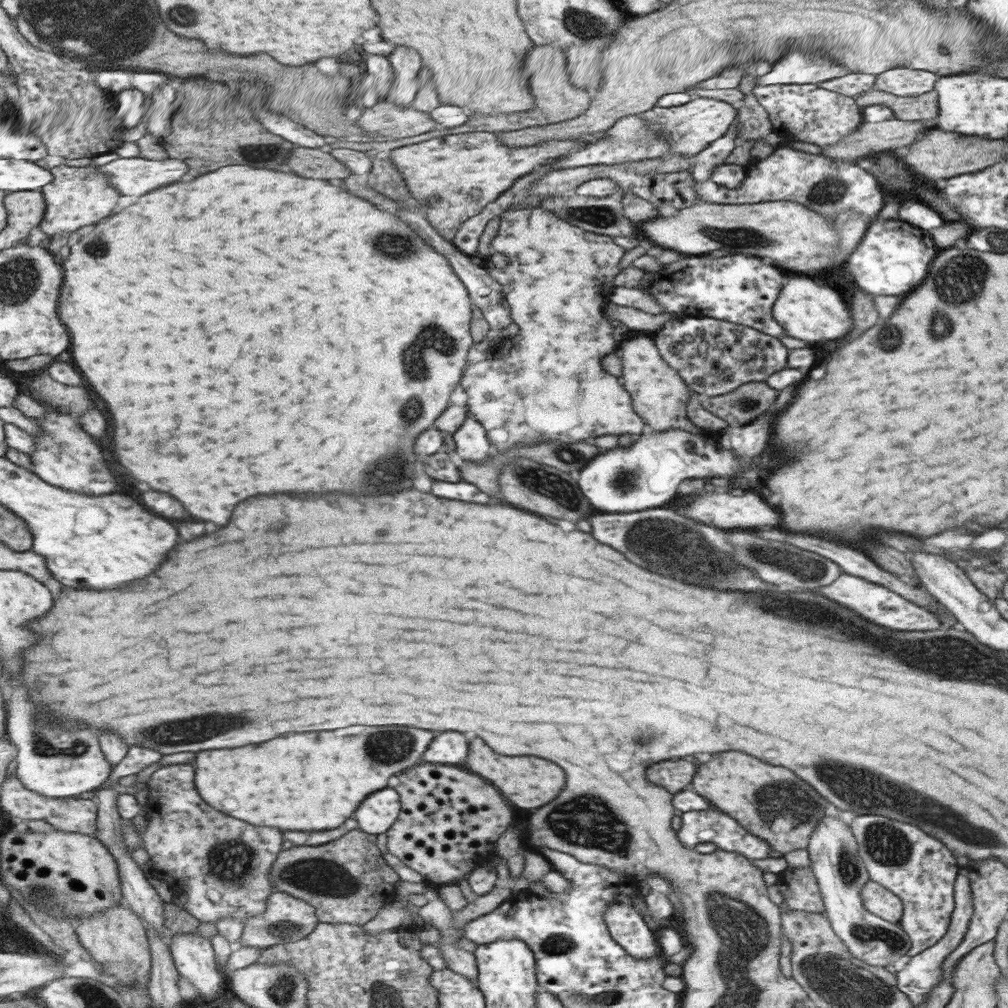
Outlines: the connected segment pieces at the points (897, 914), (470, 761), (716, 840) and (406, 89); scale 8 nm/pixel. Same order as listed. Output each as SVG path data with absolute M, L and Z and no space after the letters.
M869 881L861 888L864 905L871 913L878 914L891 923L899 923L904 915L904 904L896 893L885 886Z
M474 738L470 742L470 752L464 767L494 782L494 785L504 793L506 800L510 800L510 803L519 810L538 810L544 807L544 804L552 802L564 788L564 770L554 762L536 756L500 756L492 752L480 738Z
M715 808L714 810L710 809L700 812L686 812L680 818L682 819L682 826L678 830L678 836L683 845L689 849L694 849L696 844L701 842L711 842L718 849L728 852L739 852L742 856L749 857L750 860L768 858L768 854L772 850L765 840L752 836L748 830L744 830L738 824L736 819L730 818L728 814L724 814Z
M404 46L395 47L394 52L387 57L395 75L393 82L389 84L391 89L385 100L395 102L395 105L410 107L419 87L415 78L423 66L423 60L416 50Z

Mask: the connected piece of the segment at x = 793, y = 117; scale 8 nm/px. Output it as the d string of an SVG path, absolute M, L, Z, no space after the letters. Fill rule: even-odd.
M819 84L756 85L753 94L766 109L774 131L784 141L802 140L818 146L838 144L863 122L861 107L849 96L824 89Z

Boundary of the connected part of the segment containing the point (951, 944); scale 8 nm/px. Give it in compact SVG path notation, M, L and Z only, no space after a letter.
M964 867L961 875L957 876L957 910L954 911L952 916L952 925L949 927L948 934L940 942L934 944L933 947L919 952L916 956L911 956L911 960L906 964L904 969L895 973L898 976L898 988L902 989L902 992L906 993L907 997L910 997L915 1006L925 1002L931 989L934 989L935 986L941 983L944 960L963 941L964 935L968 930L969 922L973 915L973 892L971 891L968 874L970 874L970 871L967 867Z

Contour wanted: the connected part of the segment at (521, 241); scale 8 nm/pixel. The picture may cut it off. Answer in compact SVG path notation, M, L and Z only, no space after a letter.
M522 208L522 210L506 210L502 216L500 216L500 230L498 230L498 236L491 242L491 247L495 252L500 252L504 256L508 256L508 266L503 269L495 269L492 267L490 275L496 279L502 286L502 293L507 300L511 310L511 318L514 323L520 327L519 333L512 338L504 338L502 342L496 346L496 354L494 358L485 359L480 362L471 363L466 368L465 376L462 379L462 386L466 390L468 395L468 401L466 410L476 418L480 424L486 429L488 438L492 444L496 446L497 450L500 450L502 454L510 452L514 446L518 446L520 442L542 442L542 440L560 440L560 442L580 442L580 440L590 440L597 436L604 436L607 434L620 435L630 434L632 436L639 436L642 434L642 417L637 414L636 409L633 407L632 397L630 393L621 382L621 378L617 376L610 376L608 372L604 372L604 368L600 366L600 358L614 353L618 342L612 338L612 326L610 322L602 316L602 308L604 304L600 302L606 302L610 290L614 288L612 286L612 280L614 276L618 276L620 272L620 260L624 258L626 249L618 244L614 243L611 236L601 235L595 232L586 232L582 228L576 228L572 224L568 224L566 220L558 218L554 212L546 210L546 208Z

